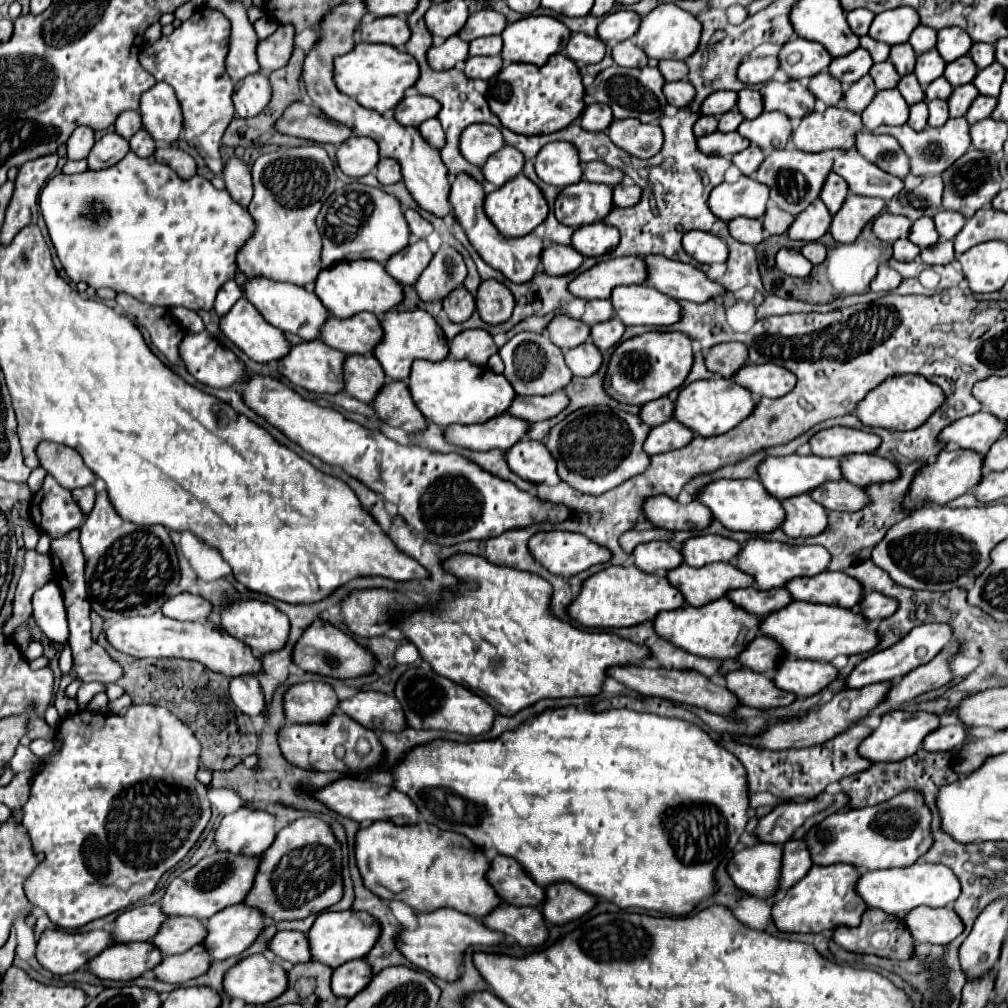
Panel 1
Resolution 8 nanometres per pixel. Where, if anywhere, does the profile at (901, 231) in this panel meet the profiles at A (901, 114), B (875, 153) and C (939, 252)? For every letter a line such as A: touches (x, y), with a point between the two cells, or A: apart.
A: apart
B: apart
C: apart

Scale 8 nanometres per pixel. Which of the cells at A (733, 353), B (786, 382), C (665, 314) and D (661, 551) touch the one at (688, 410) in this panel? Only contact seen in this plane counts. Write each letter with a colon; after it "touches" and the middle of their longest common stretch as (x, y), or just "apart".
A: touches (724, 377)
B: touches (746, 388)
C: apart
D: apart

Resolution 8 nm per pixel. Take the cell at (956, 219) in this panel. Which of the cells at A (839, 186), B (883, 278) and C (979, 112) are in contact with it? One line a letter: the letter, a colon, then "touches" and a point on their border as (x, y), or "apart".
A: apart
B: apart
C: apart

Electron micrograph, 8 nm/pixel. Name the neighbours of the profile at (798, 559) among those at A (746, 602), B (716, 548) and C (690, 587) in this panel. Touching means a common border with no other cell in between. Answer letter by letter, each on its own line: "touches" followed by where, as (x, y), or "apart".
A: touches (768, 589)
B: touches (738, 553)
C: touches (745, 572)

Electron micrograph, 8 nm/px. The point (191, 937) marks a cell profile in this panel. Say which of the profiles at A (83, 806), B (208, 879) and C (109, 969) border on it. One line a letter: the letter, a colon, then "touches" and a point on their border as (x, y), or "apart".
A: apart
B: touches (189, 916)
C: touches (157, 947)

